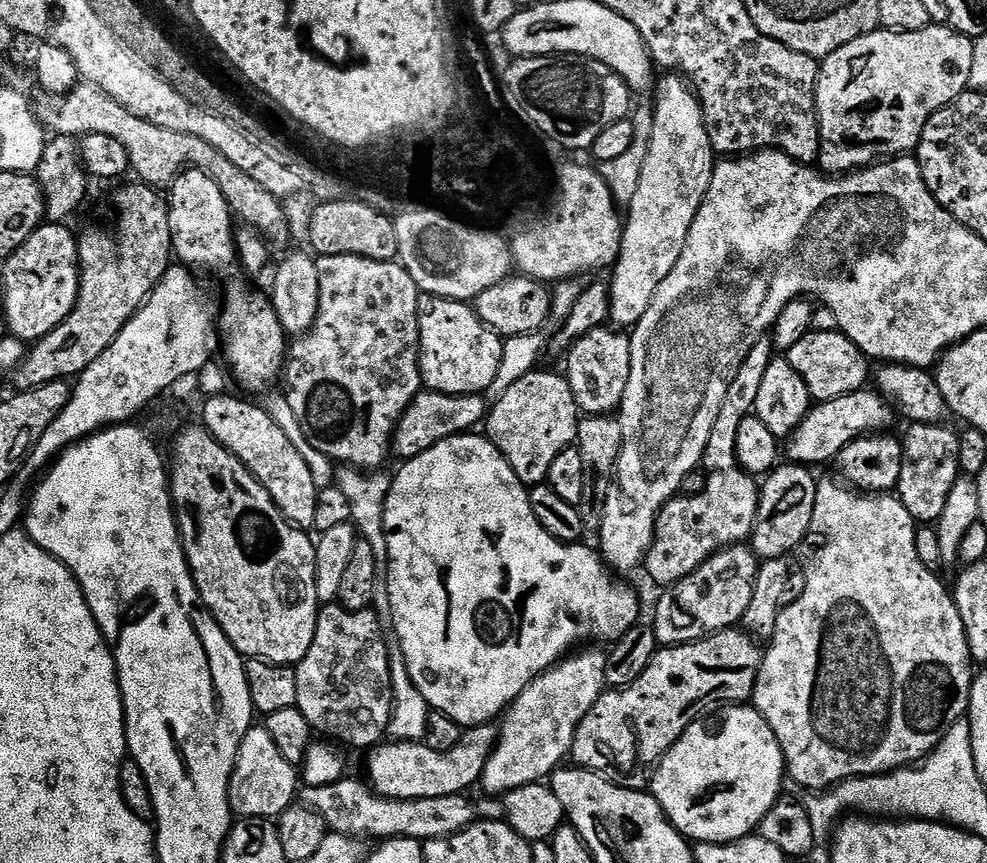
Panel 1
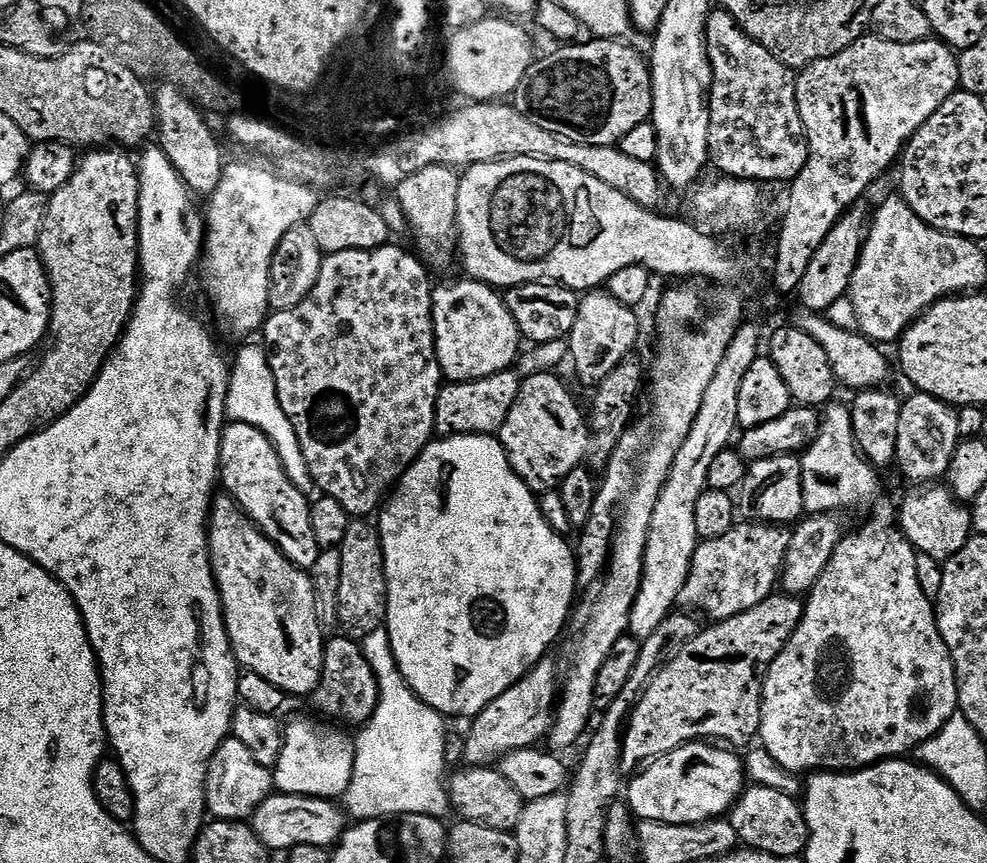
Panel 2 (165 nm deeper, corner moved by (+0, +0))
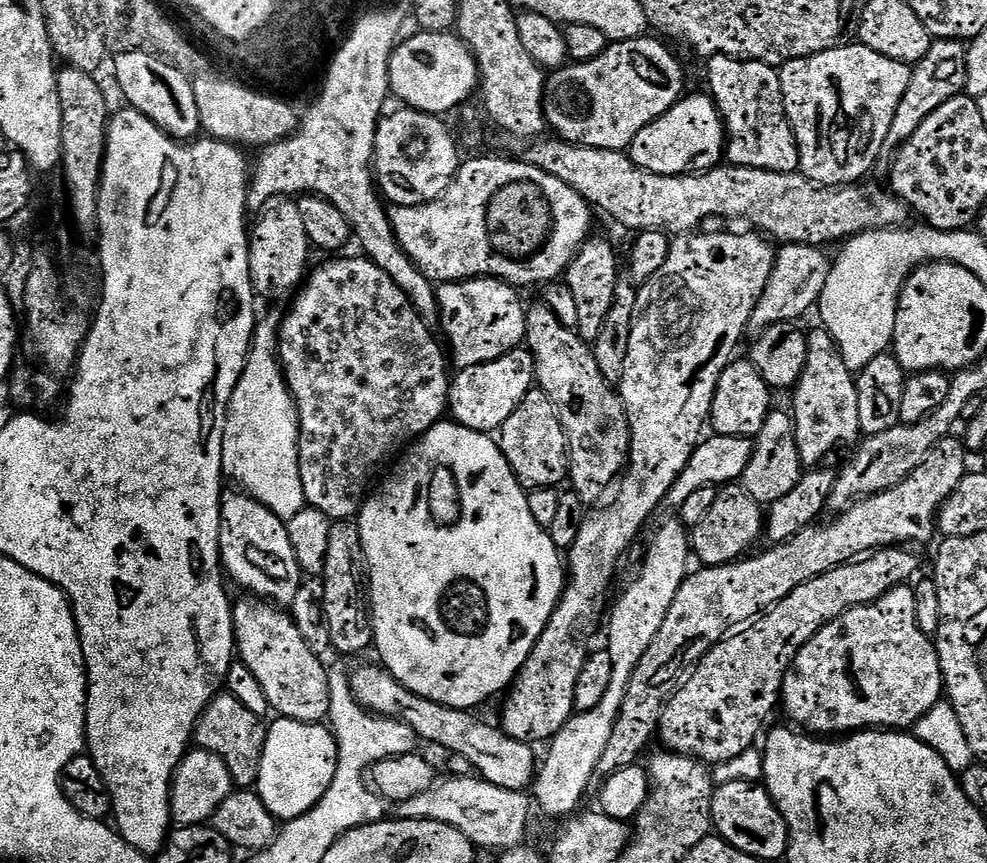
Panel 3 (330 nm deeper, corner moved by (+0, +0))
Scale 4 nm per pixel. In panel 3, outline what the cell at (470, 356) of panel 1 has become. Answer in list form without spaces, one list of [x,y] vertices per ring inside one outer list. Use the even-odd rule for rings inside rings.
[[[491,278],[444,282],[436,288],[438,324],[444,327],[443,339],[457,369],[497,360],[525,343],[526,304],[516,292],[513,285]]]

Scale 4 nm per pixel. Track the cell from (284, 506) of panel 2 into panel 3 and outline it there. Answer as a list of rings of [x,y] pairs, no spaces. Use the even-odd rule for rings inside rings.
[[[235,490],[236,492],[225,491],[220,502],[220,563],[227,575],[240,588],[245,588],[245,593],[251,594],[253,597],[261,600],[269,601],[277,606],[292,606],[296,603],[296,595],[300,593],[302,583],[302,573],[298,566],[298,558],[294,556],[294,546],[290,542],[290,534],[288,533],[288,525],[282,519],[281,513],[271,512],[268,505],[262,503],[259,498],[248,495],[243,490]]]

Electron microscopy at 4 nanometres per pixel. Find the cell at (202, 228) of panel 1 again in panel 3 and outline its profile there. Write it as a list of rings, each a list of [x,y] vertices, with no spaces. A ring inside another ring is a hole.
[[[120,52],[117,57],[116,84],[128,99],[127,107],[137,108],[174,140],[191,142],[201,135],[198,102],[194,102],[192,80],[185,72],[153,52]]]

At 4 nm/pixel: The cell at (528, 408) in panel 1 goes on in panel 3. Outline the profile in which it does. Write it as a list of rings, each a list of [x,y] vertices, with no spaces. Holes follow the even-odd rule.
[[[533,390],[522,398],[518,410],[506,418],[498,433],[498,443],[506,462],[525,490],[556,488],[570,476],[568,439],[558,418],[558,410],[546,393]]]

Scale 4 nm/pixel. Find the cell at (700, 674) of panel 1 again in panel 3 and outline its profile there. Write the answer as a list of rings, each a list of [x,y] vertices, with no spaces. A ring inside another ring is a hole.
[[[908,546],[880,548],[851,564],[802,582],[775,608],[714,645],[700,659],[690,682],[664,707],[658,729],[658,740],[664,743],[661,745],[667,751],[693,756],[709,766],[730,762],[753,747],[765,731],[768,715],[775,708],[777,711],[781,703],[784,675],[802,646],[851,608],[873,604],[890,590],[907,585],[920,568],[920,560],[912,552],[915,551]]]

